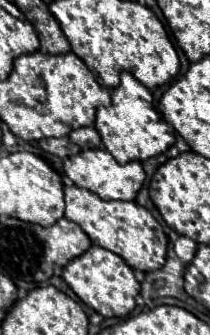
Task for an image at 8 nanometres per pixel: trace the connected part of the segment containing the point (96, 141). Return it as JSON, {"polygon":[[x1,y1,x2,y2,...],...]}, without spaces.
{"polygon":[[79,127,69,133,69,139,79,145,81,149,95,149,101,147,101,137,95,127]]}

